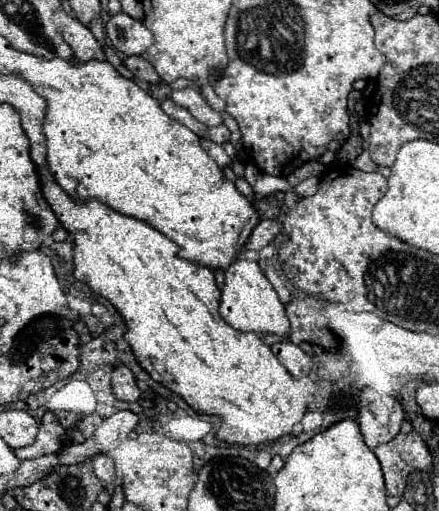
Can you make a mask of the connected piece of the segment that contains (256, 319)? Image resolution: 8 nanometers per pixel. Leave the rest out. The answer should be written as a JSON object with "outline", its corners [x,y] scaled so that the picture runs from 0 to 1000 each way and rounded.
{"outline":[[[540,505],[513,528],[513,560],[503,568],[503,622],[549,650],[581,650],[581,654],[631,654],[645,658],[658,650],[658,622],[649,614],[649,599],[636,587],[626,564],[599,536],[590,513],[572,513],[563,505]]]}

